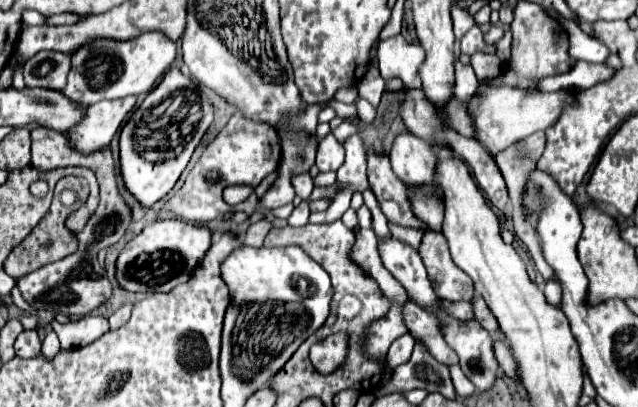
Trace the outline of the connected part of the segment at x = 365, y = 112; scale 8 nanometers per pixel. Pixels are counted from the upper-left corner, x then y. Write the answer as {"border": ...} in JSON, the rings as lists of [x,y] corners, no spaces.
{"border":[[[356,99],[356,107],[358,107],[358,115],[360,115],[360,121],[362,123],[372,123],[374,117],[376,117],[376,111],[374,107],[366,101],[366,99]]]}

